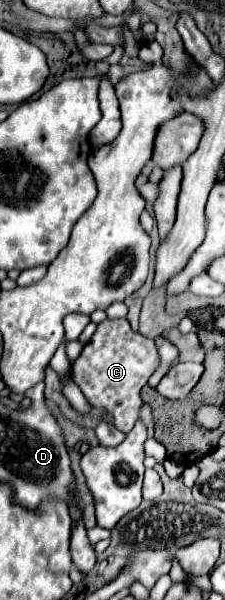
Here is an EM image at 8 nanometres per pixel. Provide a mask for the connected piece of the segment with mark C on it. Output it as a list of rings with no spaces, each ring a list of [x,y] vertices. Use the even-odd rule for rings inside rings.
[[[104,319],[92,339],[84,345],[80,357],[72,365],[74,383],[96,409],[112,415],[112,425],[128,433],[140,417],[142,387],[160,365],[160,355],[154,343],[132,343],[132,331],[124,331],[124,319]]]

